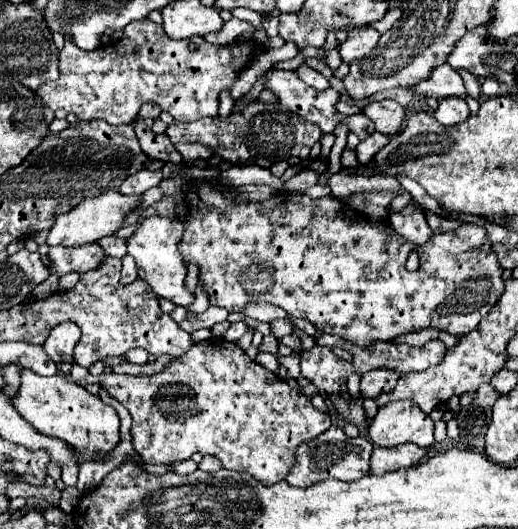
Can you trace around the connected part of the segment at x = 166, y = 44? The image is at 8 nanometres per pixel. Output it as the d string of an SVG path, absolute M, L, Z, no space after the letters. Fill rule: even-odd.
M143 19L143 21L133 21L131 25L125 27L123 39L115 41L113 45L99 47L91 53L81 51L73 41L65 41L65 47L59 55L59 73L61 77L57 81L45 81L37 87L35 95L43 101L43 105L51 107L53 111L65 109L67 113L77 115L77 119L89 121L89 119L103 119L109 125L127 125L137 119L137 113L143 103L157 103L161 111L169 113L175 121L197 121L203 117L217 117L217 107L219 107L219 93L221 89L231 87L243 67L249 63L249 59L257 53L257 45L253 41L239 41L233 45L217 47L217 45L207 45L205 41L197 45L195 51L189 49L193 39L183 39L175 41L163 33L163 27Z

